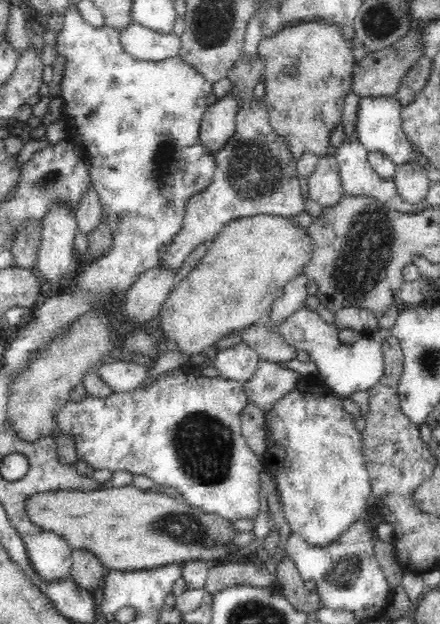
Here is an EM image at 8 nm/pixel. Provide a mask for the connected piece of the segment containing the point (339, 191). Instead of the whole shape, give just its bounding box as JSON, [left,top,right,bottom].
[307,151,344,207]

